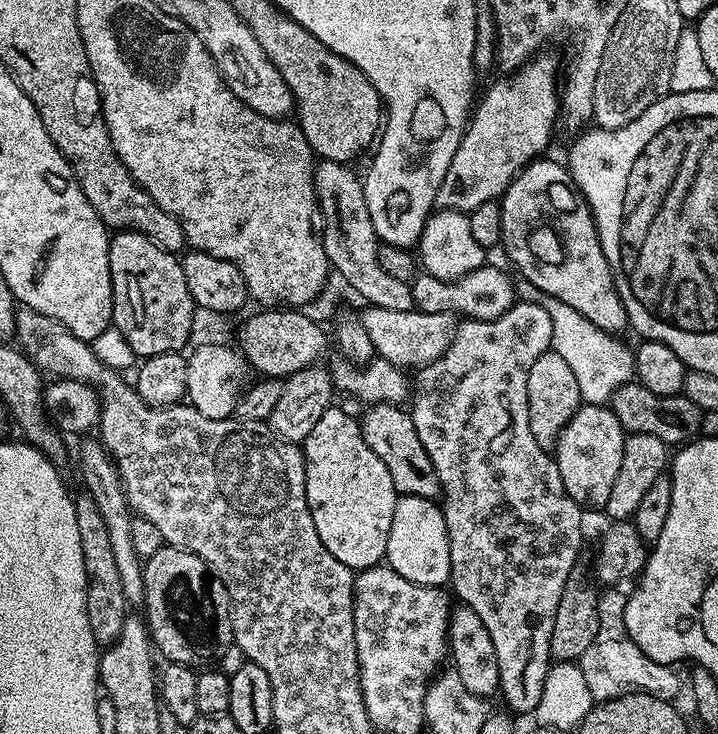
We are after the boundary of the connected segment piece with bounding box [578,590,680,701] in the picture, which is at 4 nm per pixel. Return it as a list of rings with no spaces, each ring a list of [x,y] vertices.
[[[612,590],[605,592],[608,593],[603,593],[600,596],[600,629],[590,650],[586,650],[586,654],[582,654],[578,661],[580,668],[586,674],[586,682],[593,686],[599,686],[603,680],[608,680],[611,676],[616,680],[633,680],[636,683],[633,685],[649,692],[651,696],[675,701],[676,695],[680,692],[680,680],[676,677],[677,669],[654,662],[650,658],[646,658],[646,654],[642,654],[642,650],[638,650],[638,646],[633,640],[628,639],[628,632],[624,629],[624,614],[623,611],[620,611],[626,606],[627,595],[615,596],[612,593],[615,591]]]

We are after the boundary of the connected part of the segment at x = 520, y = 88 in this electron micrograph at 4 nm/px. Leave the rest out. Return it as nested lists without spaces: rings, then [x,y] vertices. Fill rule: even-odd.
[[[533,58],[522,68],[516,69],[507,78],[500,78],[497,84],[488,88],[484,97],[479,97],[474,111],[471,113],[464,137],[454,150],[454,162],[450,162],[450,170],[446,170],[446,178],[442,178],[442,186],[438,186],[436,208],[449,208],[455,212],[472,213],[483,203],[499,201],[505,190],[512,185],[512,180],[533,160],[543,157],[552,140],[552,127],[557,127],[560,114],[560,97],[558,95],[558,68],[552,60]]]

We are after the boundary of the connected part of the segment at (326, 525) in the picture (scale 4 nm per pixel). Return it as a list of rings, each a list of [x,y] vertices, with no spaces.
[[[339,406],[327,408],[314,430],[302,441],[302,447],[306,502],[314,518],[314,530],[318,530],[318,538],[322,538],[322,546],[350,569],[377,567],[386,554],[386,538],[390,538],[390,522],[394,522],[398,493],[382,458],[366,446],[359,419],[343,412]]]

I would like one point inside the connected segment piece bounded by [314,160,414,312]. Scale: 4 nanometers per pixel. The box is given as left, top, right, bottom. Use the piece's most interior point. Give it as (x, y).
(352, 247)

